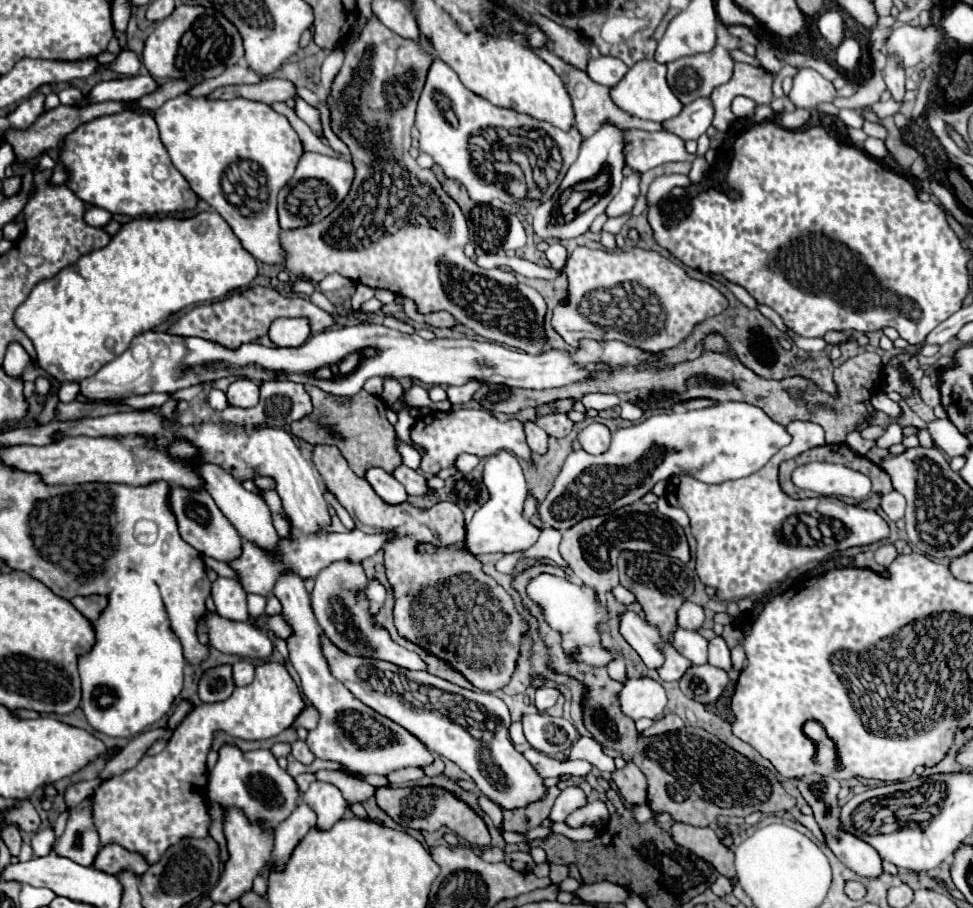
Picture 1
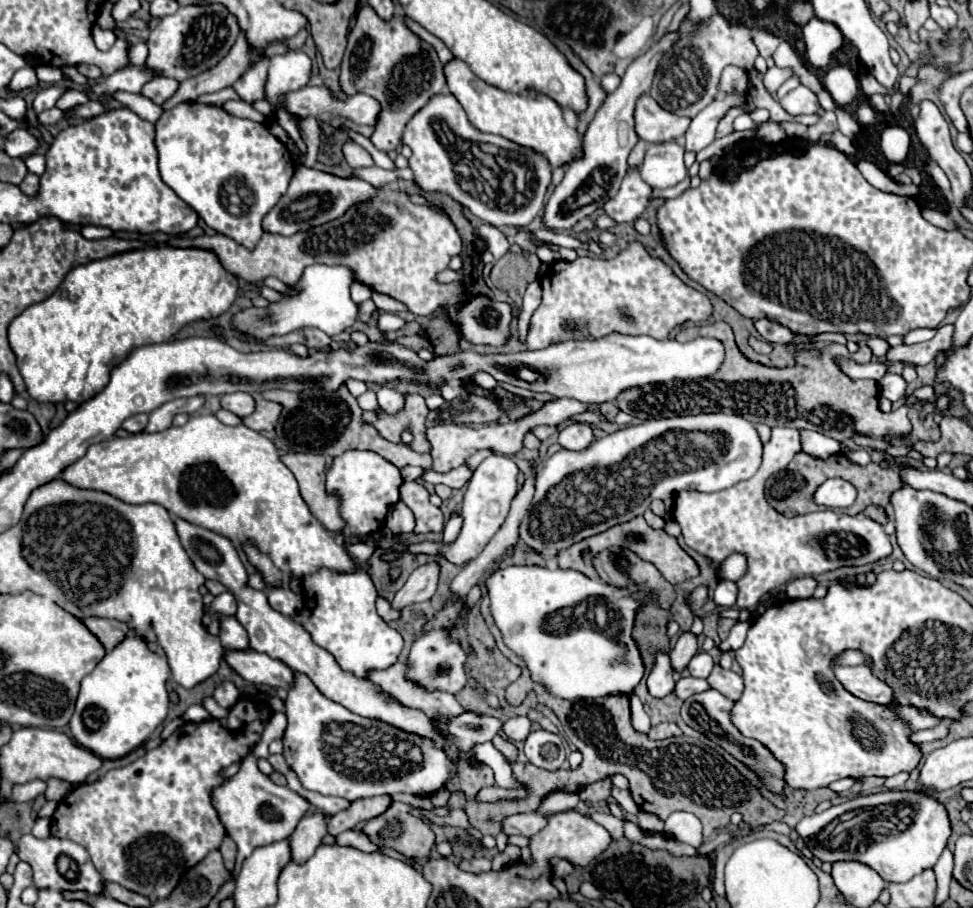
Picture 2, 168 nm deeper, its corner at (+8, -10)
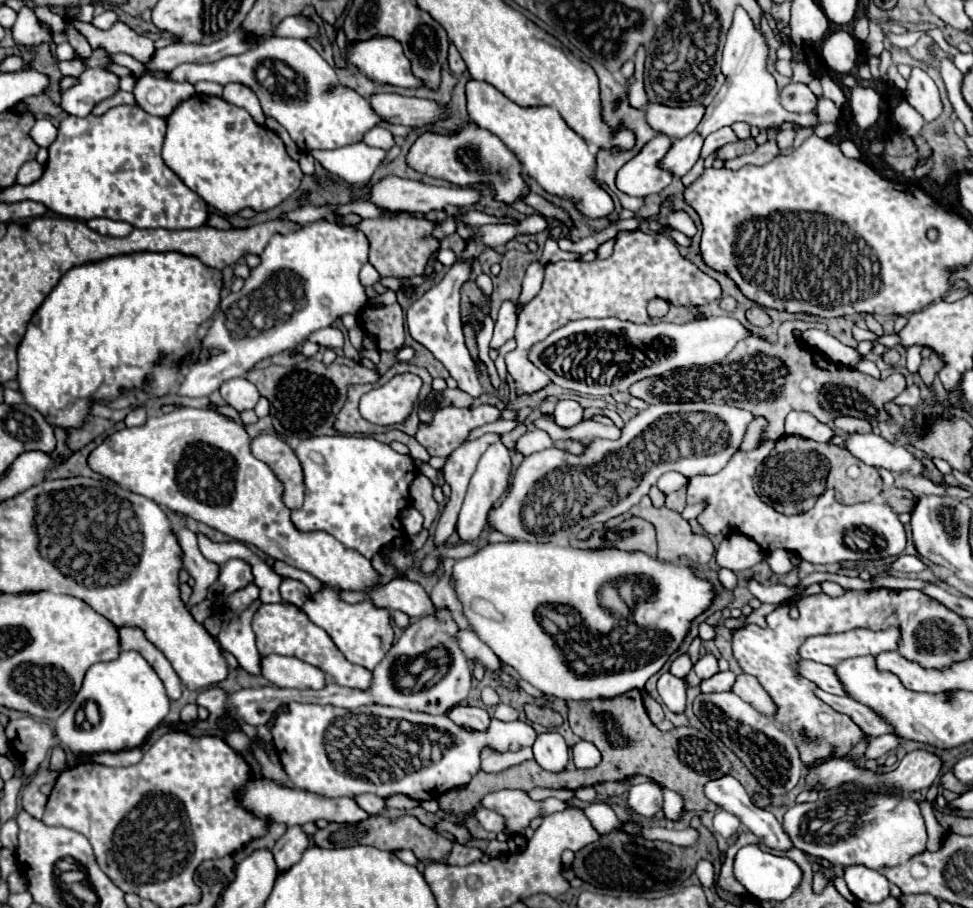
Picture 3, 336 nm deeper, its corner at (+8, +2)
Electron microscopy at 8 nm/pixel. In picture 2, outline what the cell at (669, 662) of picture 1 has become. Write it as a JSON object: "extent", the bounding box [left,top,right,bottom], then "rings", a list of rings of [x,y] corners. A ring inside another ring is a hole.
{"extent":[674,676,712,700],"rings":[[[684,676],[684,678],[680,678],[678,682],[676,682],[676,690],[674,690],[674,694],[678,696],[678,698],[682,698],[682,700],[686,700],[686,698],[690,698],[692,694],[698,694],[698,692],[706,692],[706,690],[710,690],[712,686],[706,682],[706,680],[702,680],[702,678],[692,678],[692,676]]]}

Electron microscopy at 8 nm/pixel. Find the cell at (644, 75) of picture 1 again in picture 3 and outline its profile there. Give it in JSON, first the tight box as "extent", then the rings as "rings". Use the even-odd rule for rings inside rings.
{"extent":[646,102,704,138],"rings":[[[652,102],[646,112],[646,122],[658,134],[666,134],[670,138],[684,138],[686,134],[696,130],[702,116],[704,116],[704,106],[670,108],[670,106]]]}

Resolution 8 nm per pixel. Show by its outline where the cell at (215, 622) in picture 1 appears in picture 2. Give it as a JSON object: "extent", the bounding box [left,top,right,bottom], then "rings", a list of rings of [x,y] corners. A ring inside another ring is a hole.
{"extent":[224,650,294,690],"rings":[[[228,650],[224,658],[244,680],[252,682],[254,686],[270,686],[284,690],[292,688],[294,670],[288,668],[284,662],[270,658],[268,654],[254,650],[244,650],[244,652]]]}

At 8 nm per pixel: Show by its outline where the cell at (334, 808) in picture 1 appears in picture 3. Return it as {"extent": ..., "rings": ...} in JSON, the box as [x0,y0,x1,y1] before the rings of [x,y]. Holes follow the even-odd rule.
{"extent":[274,826,310,872],"rings":[[[292,826],[286,834],[274,844],[274,860],[280,872],[288,870],[292,864],[300,862],[302,852],[310,846],[310,836],[302,830],[302,826]]]}

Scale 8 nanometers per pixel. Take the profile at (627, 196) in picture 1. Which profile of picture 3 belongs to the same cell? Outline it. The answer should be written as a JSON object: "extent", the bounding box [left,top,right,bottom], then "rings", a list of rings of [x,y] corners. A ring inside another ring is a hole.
{"extent":[616,134,672,198],"rings":[[[658,134],[652,138],[652,142],[644,144],[644,148],[618,170],[616,188],[636,198],[662,192],[672,182],[672,174],[658,168],[658,162],[668,152],[668,148],[670,138],[664,134]]]}

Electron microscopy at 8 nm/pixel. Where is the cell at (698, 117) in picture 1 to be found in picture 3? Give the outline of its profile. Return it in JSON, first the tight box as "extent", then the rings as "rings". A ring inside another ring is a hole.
{"extent":[696,8,800,138],"rings":[[[736,8],[734,24],[728,30],[728,38],[722,50],[722,72],[726,72],[726,82],[722,84],[716,98],[706,106],[706,114],[700,126],[696,126],[696,132],[702,138],[738,120],[744,120],[750,126],[758,126],[758,128],[772,128],[772,126],[782,124],[784,120],[800,122],[800,114],[790,114],[782,108],[776,80],[772,78],[768,70],[766,56],[768,56],[768,48],[766,48],[766,40],[762,32],[754,28],[752,20],[742,8]]]}

